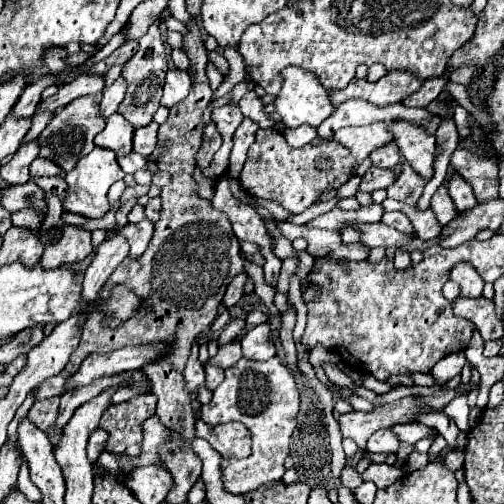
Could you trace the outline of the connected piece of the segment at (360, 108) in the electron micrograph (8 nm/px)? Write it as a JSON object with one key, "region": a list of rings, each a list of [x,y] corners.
{"region":[[[351,99],[351,101],[345,101],[343,105],[339,105],[339,109],[335,109],[335,113],[331,117],[327,117],[327,121],[323,121],[323,125],[319,125],[317,135],[323,139],[331,139],[341,127],[369,125],[373,121],[389,121],[393,117],[401,117],[411,123],[413,121],[425,123],[425,119],[429,117],[429,111],[427,109],[411,109],[401,103],[379,109],[363,99]]]}

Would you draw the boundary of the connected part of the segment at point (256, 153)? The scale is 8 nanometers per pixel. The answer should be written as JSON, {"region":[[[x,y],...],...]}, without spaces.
{"region":[[[259,129],[255,143],[249,147],[239,181],[249,195],[273,199],[291,213],[301,213],[317,201],[321,191],[343,185],[353,167],[355,161],[349,161],[347,147],[337,141],[323,141],[319,145],[293,149],[277,129]]]}

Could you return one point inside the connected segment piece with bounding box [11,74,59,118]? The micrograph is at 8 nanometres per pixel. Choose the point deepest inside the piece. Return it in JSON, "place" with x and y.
{"place":[25,107]}

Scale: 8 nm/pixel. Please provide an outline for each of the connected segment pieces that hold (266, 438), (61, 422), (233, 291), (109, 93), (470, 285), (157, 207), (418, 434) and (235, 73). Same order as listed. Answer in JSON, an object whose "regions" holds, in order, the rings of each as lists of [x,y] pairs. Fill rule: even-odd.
{"regions":[[[[271,357],[265,363],[239,359],[233,367],[225,371],[225,381],[213,391],[213,399],[203,411],[203,421],[209,425],[219,425],[227,421],[239,421],[251,431],[253,455],[247,459],[223,461],[223,481],[225,489],[235,495],[257,489],[259,485],[279,481],[285,473],[283,461],[289,455],[291,435],[297,425],[299,413],[299,393],[295,381],[279,357]]],[[[129,371],[129,373],[119,373],[115,377],[101,377],[99,381],[93,381],[91,385],[85,385],[85,387],[77,387],[77,389],[71,389],[67,391],[63,397],[61,397],[61,407],[59,407],[59,415],[57,415],[57,421],[55,421],[55,429],[63,429],[67,425],[67,421],[71,419],[73,411],[87,403],[89,399],[93,399],[95,395],[99,395],[101,391],[105,391],[107,387],[113,387],[117,385],[119,381],[125,381],[125,379],[131,379],[131,381],[139,381],[143,379],[145,373],[141,371]]],[[[241,271],[237,277],[233,277],[233,281],[229,283],[229,287],[227,287],[227,291],[225,291],[225,297],[223,297],[223,305],[225,305],[225,307],[233,307],[233,305],[241,299],[245,281],[247,281],[247,273],[245,273],[245,271]]],[[[119,77],[109,89],[105,89],[103,91],[103,101],[101,101],[101,109],[103,109],[103,119],[109,119],[115,111],[117,111],[117,107],[119,107],[119,103],[123,101],[123,95],[125,95],[125,87],[127,87],[127,83]]],[[[467,263],[455,265],[455,269],[451,269],[449,273],[449,279],[459,285],[463,297],[479,297],[483,291],[483,279],[473,265]]],[[[155,197],[155,199],[149,199],[149,203],[145,205],[145,215],[149,221],[157,221],[159,219],[159,213],[161,213],[161,199]]],[[[419,422],[397,424],[391,430],[397,435],[400,441],[408,444],[415,444],[423,438],[432,436],[433,440],[435,440],[439,436],[439,434],[433,435],[432,428]]],[[[228,47],[225,49],[223,56],[229,63],[229,73],[224,78],[223,83],[219,86],[217,91],[211,98],[211,103],[231,91],[231,89],[238,83],[246,79],[245,65],[243,57],[236,49]]]]}

